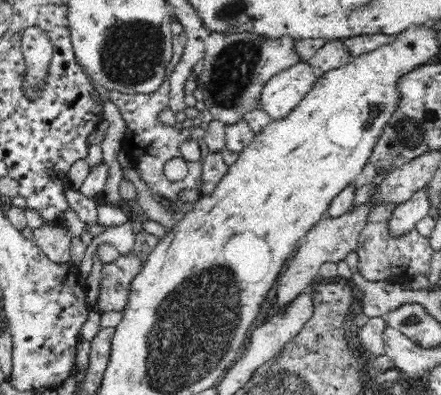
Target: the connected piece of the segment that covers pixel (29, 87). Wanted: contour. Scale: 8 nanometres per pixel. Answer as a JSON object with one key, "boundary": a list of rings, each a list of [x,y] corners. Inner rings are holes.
{"boundary":[[[27,27],[21,32],[21,50],[24,55],[26,73],[23,75],[24,92],[37,100],[41,88],[50,75],[50,64],[54,56],[53,43],[49,35],[41,27]]]}

